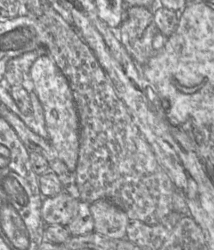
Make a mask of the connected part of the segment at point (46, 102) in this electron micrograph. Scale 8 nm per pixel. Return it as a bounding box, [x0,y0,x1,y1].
[29,54,79,172]

